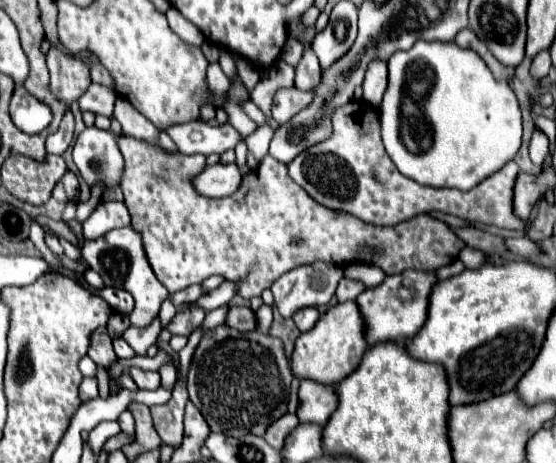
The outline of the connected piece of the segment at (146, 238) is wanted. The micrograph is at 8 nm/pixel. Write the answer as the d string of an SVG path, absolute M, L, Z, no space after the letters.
M119 137L119 149L125 159L125 171L121 189L125 195L125 205L131 213L131 223L135 229L143 233L143 243L147 249L149 263L157 275L157 279L167 287L169 293L181 291L191 283L201 283L209 275L223 275L227 281L237 281L239 291L237 295L251 299L255 295L261 295L263 289L271 287L271 283L287 273L289 269L313 263L313 261L329 261L343 265L345 261L353 259L359 251L359 247L381 247L381 257L375 259L375 265L379 265L387 275L403 273L405 269L415 271L435 271L443 265L449 265L457 259L459 251L465 247L463 239L457 237L457 233L443 221L421 213L411 217L409 221L403 221L393 227L377 227L371 223L365 223L349 213L343 211L331 211L327 207L321 207L315 203L289 175L287 165L275 161L271 155L267 155L257 169L247 173L239 185L239 189L221 199L211 199L199 195L193 185L191 177L201 173L205 169L205 157L203 155L181 155L179 157L167 157L161 153L161 147L151 147L149 143L137 141L133 137Z

